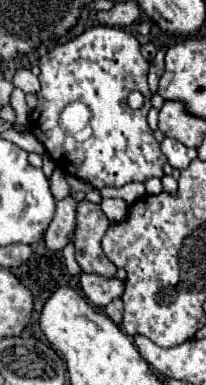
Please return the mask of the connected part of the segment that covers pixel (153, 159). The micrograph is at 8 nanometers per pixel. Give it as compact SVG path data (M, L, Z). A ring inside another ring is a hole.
M91 27L83 31L81 35L51 47L47 53L41 55L41 91L39 91L39 103L29 115L29 131L43 143L49 157L55 161L55 165L65 171L67 175L73 175L95 189L103 187L123 187L133 181L147 181L151 177L163 177L163 165L167 163L167 157L163 155L159 141L153 137L153 129L147 125L147 111L151 109L151 91L147 87L147 69L149 61L141 55L139 41L117 27ZM131 91L141 91L145 97L145 103L141 109L131 109L127 105L127 97ZM71 101L81 101L91 109L91 137L83 143L77 143L71 133L67 133L59 125L59 113L69 105Z

